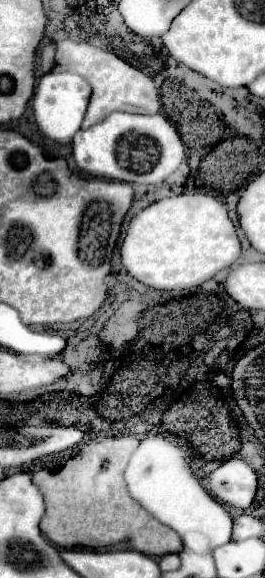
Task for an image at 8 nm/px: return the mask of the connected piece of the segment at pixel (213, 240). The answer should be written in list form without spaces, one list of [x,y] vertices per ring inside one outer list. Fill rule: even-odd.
[[[179,194],[171,198],[163,198],[153,202],[145,210],[141,210],[129,224],[123,246],[121,246],[121,262],[127,272],[139,282],[157,288],[157,290],[185,290],[201,286],[211,280],[217,272],[231,266],[241,256],[241,242],[237,238],[237,228],[233,220],[227,216],[227,208],[215,196],[209,194]]]

